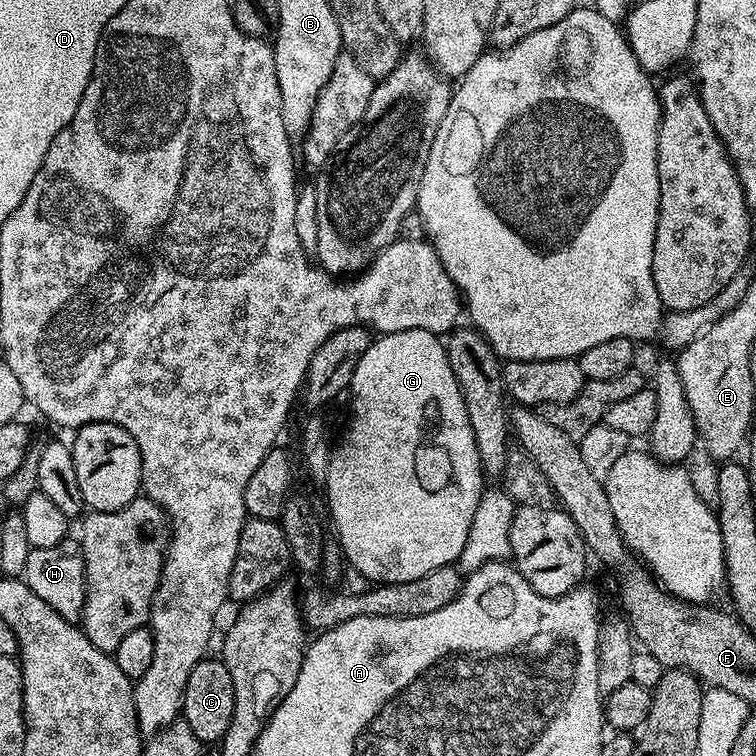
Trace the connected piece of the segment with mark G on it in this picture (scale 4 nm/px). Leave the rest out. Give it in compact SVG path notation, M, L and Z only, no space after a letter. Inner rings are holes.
M402 330L377 335L372 344L358 358L358 370L354 370L354 378L350 385L352 396L352 425L344 436L344 441L333 447L328 471L328 512L332 515L332 524L336 527L335 539L345 561L352 563L356 572L361 572L368 582L397 584L398 582L414 582L414 578L422 578L430 570L438 570L438 566L456 564L462 550L466 546L466 534L470 534L470 522L474 522L474 510L478 510L480 496L486 491L486 475L480 467L478 447L475 445L474 432L466 414L466 402L463 401L462 390L455 378L447 358L447 350L441 337L426 330Z

